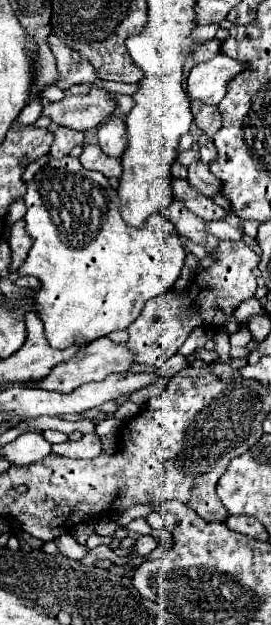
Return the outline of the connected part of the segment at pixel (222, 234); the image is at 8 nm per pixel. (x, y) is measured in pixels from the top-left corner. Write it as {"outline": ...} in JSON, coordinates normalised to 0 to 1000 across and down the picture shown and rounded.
{"outline":[[[793,354],[793,357],[771,357],[764,366],[771,366],[801,382],[897,386],[897,373],[882,370],[882,363],[867,363],[867,360],[845,357],[845,354]]]}

